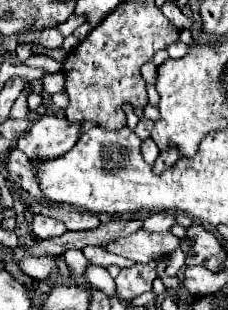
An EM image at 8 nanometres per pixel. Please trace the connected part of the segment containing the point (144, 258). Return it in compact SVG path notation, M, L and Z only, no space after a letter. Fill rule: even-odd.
M140 229L128 237L110 243L106 249L116 255L128 257L136 263L150 263L158 257L170 257L178 247L180 247L180 239L170 231L148 233Z

